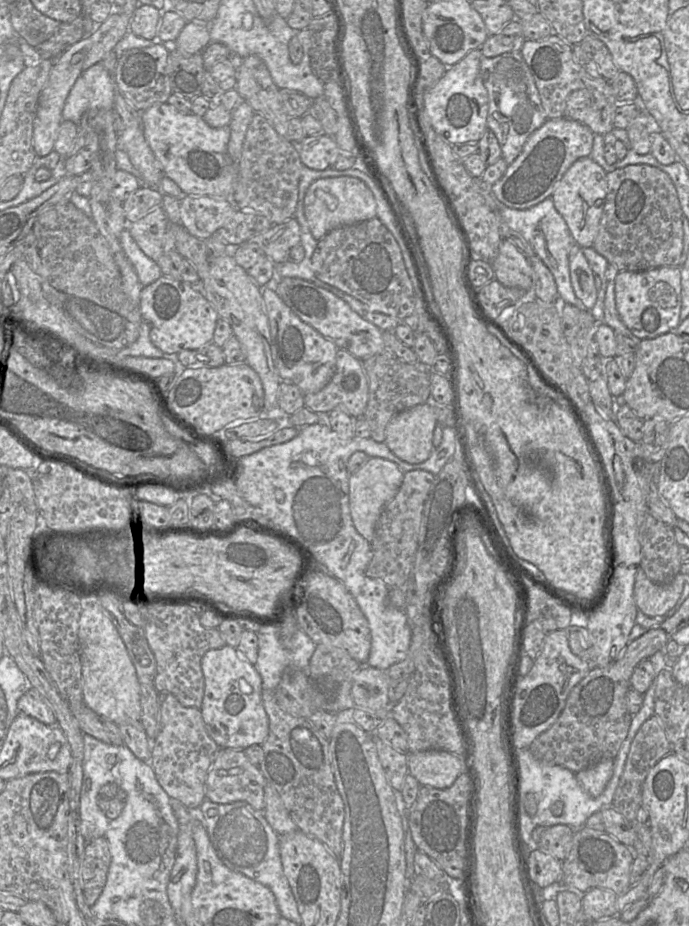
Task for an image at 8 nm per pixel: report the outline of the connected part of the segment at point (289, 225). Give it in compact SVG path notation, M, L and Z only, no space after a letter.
M293 217L284 223L273 225L244 244L255 244L275 264L282 264L290 261L290 251L300 244L300 234L300 225Z

